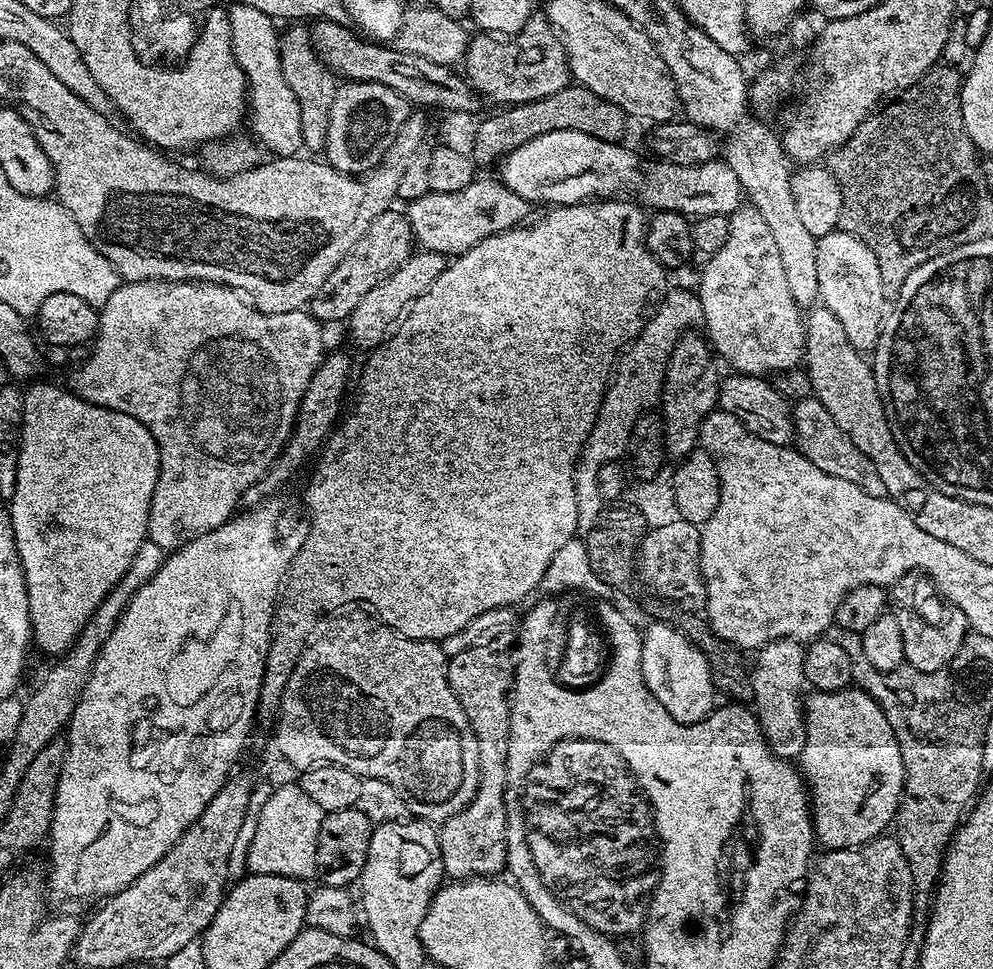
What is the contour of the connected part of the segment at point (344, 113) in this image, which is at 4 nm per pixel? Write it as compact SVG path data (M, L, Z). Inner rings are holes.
M361 80L341 83L328 111L323 159L339 172L363 173L366 166L379 164L386 150L390 150L396 133L403 132L407 125L409 111L409 101L402 94L390 90L390 86Z

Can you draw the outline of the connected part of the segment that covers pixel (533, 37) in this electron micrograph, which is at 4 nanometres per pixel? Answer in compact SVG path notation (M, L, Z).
M534 14L522 26L520 32L516 32L507 38L501 38L495 34L476 34L469 39L468 48L464 52L462 72L469 84L477 93L489 96L497 100L497 105L511 106L513 104L529 104L538 98L546 98L550 94L558 94L558 90L569 87L572 80L572 71L568 65L568 55L564 49L563 39L549 22L547 15Z

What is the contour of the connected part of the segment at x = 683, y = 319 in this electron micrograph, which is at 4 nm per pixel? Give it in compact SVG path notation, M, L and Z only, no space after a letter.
M675 288L665 292L664 301L645 319L644 329L619 357L614 375L604 392L604 400L600 403L600 413L596 415L580 459L576 462L574 502L578 502L577 537L588 536L590 530L594 530L594 522L598 522L598 514L602 514L606 506L602 494L598 494L598 470L602 470L606 462L620 460L627 453L634 422L659 405L660 394L664 391L664 371L668 368L674 346L691 329L688 328L691 324L699 325L704 319L699 295L695 291Z

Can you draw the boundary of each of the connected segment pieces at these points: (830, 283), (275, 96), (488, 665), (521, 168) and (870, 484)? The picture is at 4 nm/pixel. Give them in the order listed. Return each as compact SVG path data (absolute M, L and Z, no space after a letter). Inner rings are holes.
M839 230L819 237L816 249L818 250L819 303L830 309L834 318L838 318L838 322L842 322L842 330L846 330L846 338L850 338L850 342L859 352L871 353L880 337L880 327L884 324L886 315L886 304L884 308L886 293L882 286L882 274L878 270L878 258L874 258L874 250L870 250L866 242L854 238L849 232Z
M239 2L233 3L233 8L229 7L227 13L232 35L232 53L242 70L246 85L250 124L252 120L251 135L261 145L264 143L272 151L269 153L273 157L297 155L304 142L302 114L298 110L298 98L294 98L294 90L290 90L290 86L286 86L286 78L282 78L277 21L262 14L262 10L254 10L254 6L242 6Z
M485 642L450 657L448 681L478 738L480 785L475 798L464 809L439 825L444 875L456 882L496 878L505 871L508 862L508 811L504 795L508 781L510 693L514 687L514 672L510 660L508 664L507 658L491 642Z
M550 130L546 134L538 134L538 138L530 138L530 142L503 157L498 164L498 179L533 205L583 204L631 194L640 196L636 197L639 203L649 209L680 212L689 218L728 216L741 207L742 189L738 174L734 174L723 159L707 160L694 166L652 162L647 176L639 158L624 147L623 143L602 142L582 130Z
M811 394L805 396L805 400L792 404L794 444L799 452L807 460L814 462L818 470L826 470L826 474L834 474L834 478L846 478L846 482L854 482L854 486L866 490L866 494L874 494L874 498L887 496L886 485L882 483L882 478L878 478L874 462L870 462L870 458L866 458L866 454L862 454L862 450L858 450L858 446L850 442L842 426L838 426L838 422L830 418L830 410L826 410L820 400Z

